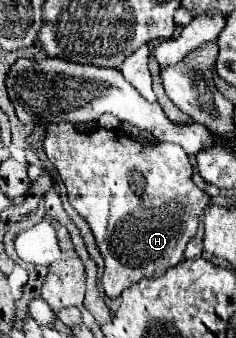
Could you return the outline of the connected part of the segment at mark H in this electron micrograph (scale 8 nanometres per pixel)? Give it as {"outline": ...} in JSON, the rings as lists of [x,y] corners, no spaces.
{"outline":[[[58,123],[48,125],[44,153],[56,165],[62,183],[66,185],[70,205],[86,219],[96,237],[98,249],[106,261],[102,287],[108,297],[118,297],[126,287],[144,277],[160,277],[168,267],[174,267],[184,259],[184,249],[196,235],[200,217],[212,201],[208,193],[194,185],[192,165],[184,149],[164,141],[138,143],[120,131],[102,127],[80,133],[70,123]]]}

